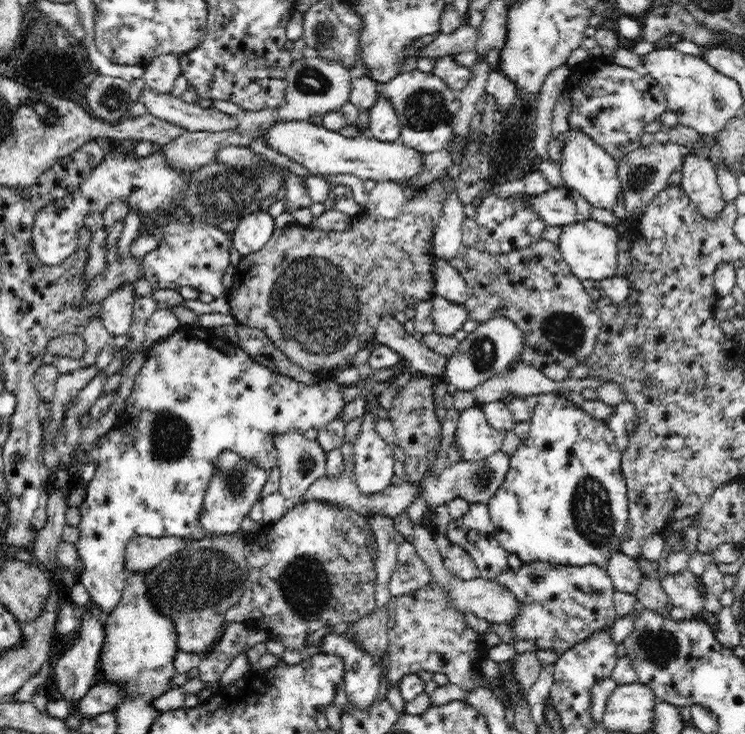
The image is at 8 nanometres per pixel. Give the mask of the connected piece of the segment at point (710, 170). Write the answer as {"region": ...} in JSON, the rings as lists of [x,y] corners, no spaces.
{"region":[[[686,153],[682,157],[681,188],[698,207],[698,211],[709,220],[724,210],[722,192],[717,182],[715,168],[706,153]]]}

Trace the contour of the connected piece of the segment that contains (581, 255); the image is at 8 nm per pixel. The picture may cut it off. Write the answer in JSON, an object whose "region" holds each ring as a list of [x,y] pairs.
{"region":[[[591,219],[564,226],[560,243],[557,246],[574,276],[580,280],[600,281],[605,278],[612,278],[616,274],[616,267],[618,266],[617,236],[615,229]]]}

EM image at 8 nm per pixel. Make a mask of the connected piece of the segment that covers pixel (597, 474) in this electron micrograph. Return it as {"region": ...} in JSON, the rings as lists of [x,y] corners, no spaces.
{"region":[[[544,393],[539,395],[538,406],[533,410],[529,418],[530,432],[526,439],[522,439],[518,450],[509,459],[509,467],[505,474],[505,479],[498,487],[496,494],[487,502],[491,523],[495,530],[495,540],[507,552],[517,556],[522,565],[530,562],[545,562],[556,566],[588,566],[593,564],[598,568],[606,570],[610,558],[621,550],[622,540],[625,534],[625,524],[627,523],[627,486],[625,478],[622,476],[621,459],[622,453],[616,447],[615,436],[606,421],[598,420],[592,415],[584,412],[584,409],[577,407],[570,400],[560,398],[557,393]]]}

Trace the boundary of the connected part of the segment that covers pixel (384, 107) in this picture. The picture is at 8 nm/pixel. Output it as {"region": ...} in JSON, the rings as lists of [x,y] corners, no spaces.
{"region":[[[378,95],[369,108],[367,127],[372,136],[384,142],[397,142],[400,134],[399,117],[386,95]]]}

